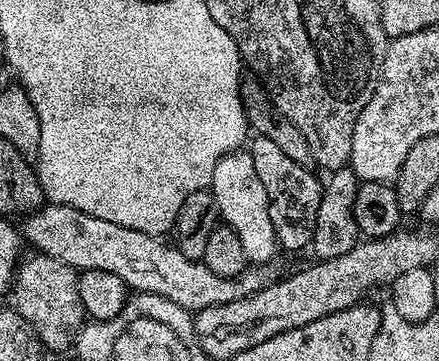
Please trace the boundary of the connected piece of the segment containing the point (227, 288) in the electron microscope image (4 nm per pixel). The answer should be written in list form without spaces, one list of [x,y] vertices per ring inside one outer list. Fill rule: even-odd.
[[[44,204],[33,213],[28,214],[20,222],[21,236],[26,242],[34,245],[37,253],[45,253],[51,259],[59,259],[72,269],[94,269],[95,271],[111,271],[111,275],[119,275],[123,283],[130,290],[139,293],[159,295],[163,299],[171,299],[171,303],[179,303],[179,307],[197,314],[199,310],[206,309],[219,303],[231,303],[235,299],[243,299],[247,295],[255,295],[263,286],[274,280],[275,274],[269,267],[247,267],[237,277],[220,277],[205,265],[204,260],[193,260],[180,253],[176,244],[169,245],[160,236],[131,231],[127,227],[119,227],[119,223],[107,223],[107,219],[95,219],[75,207],[66,205]]]

